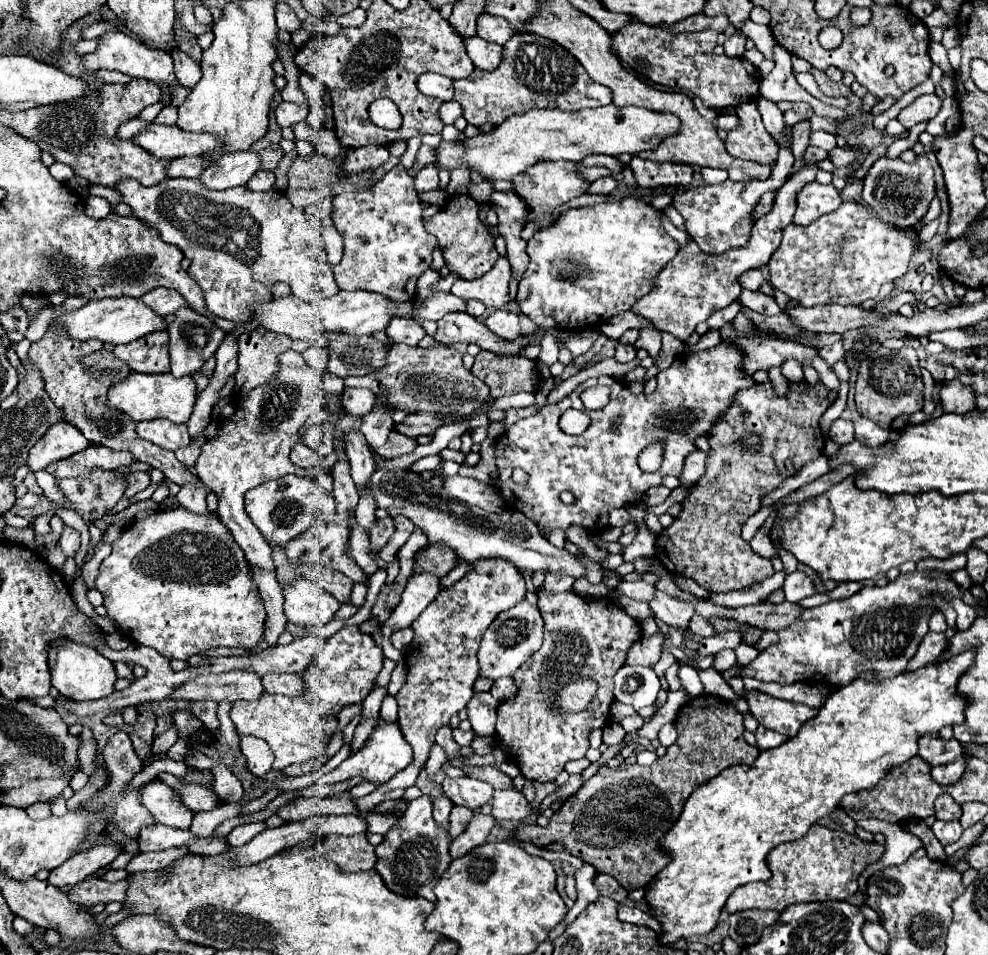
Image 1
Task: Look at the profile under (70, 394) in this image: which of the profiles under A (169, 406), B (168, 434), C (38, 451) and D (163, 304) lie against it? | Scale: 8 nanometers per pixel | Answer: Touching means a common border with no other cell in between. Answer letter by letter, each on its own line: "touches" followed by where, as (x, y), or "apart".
A: touches (117, 409)
B: touches (151, 441)
C: touches (79, 430)
D: apart

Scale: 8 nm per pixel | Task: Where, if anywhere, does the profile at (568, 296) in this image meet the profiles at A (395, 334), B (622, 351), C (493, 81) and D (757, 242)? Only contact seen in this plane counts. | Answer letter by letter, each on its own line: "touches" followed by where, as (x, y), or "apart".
A: apart
B: apart
C: apart
D: touches (655, 278)

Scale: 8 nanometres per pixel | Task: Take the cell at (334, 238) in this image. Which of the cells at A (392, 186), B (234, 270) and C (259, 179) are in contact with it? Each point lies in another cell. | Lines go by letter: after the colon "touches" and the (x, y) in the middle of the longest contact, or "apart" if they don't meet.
A: touches (341, 237)
B: touches (326, 256)
C: apart

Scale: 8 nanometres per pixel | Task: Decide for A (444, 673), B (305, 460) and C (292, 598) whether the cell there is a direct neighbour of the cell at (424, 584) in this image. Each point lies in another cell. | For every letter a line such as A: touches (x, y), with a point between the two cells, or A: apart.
A: touches (426, 607)
B: apart
C: apart

